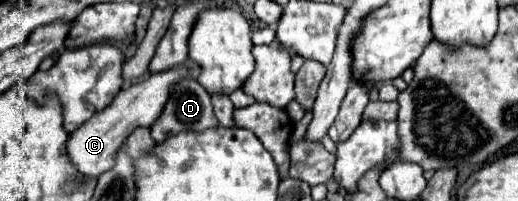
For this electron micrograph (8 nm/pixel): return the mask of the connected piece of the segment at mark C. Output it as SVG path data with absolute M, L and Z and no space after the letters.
M191 60L183 68L177 66L167 72L149 76L143 84L121 88L119 94L115 96L115 100L105 110L93 114L85 124L81 124L81 128L73 130L69 134L69 140L65 142L65 152L67 152L69 162L77 168L77 172L83 178L99 178L103 172L113 168L115 154L121 148L123 140L135 130L135 126L149 128L157 120L157 116L161 114L161 108L165 106L165 102L169 98L171 86L185 76L193 76L193 78L199 76L199 68L195 64L191 64Z

